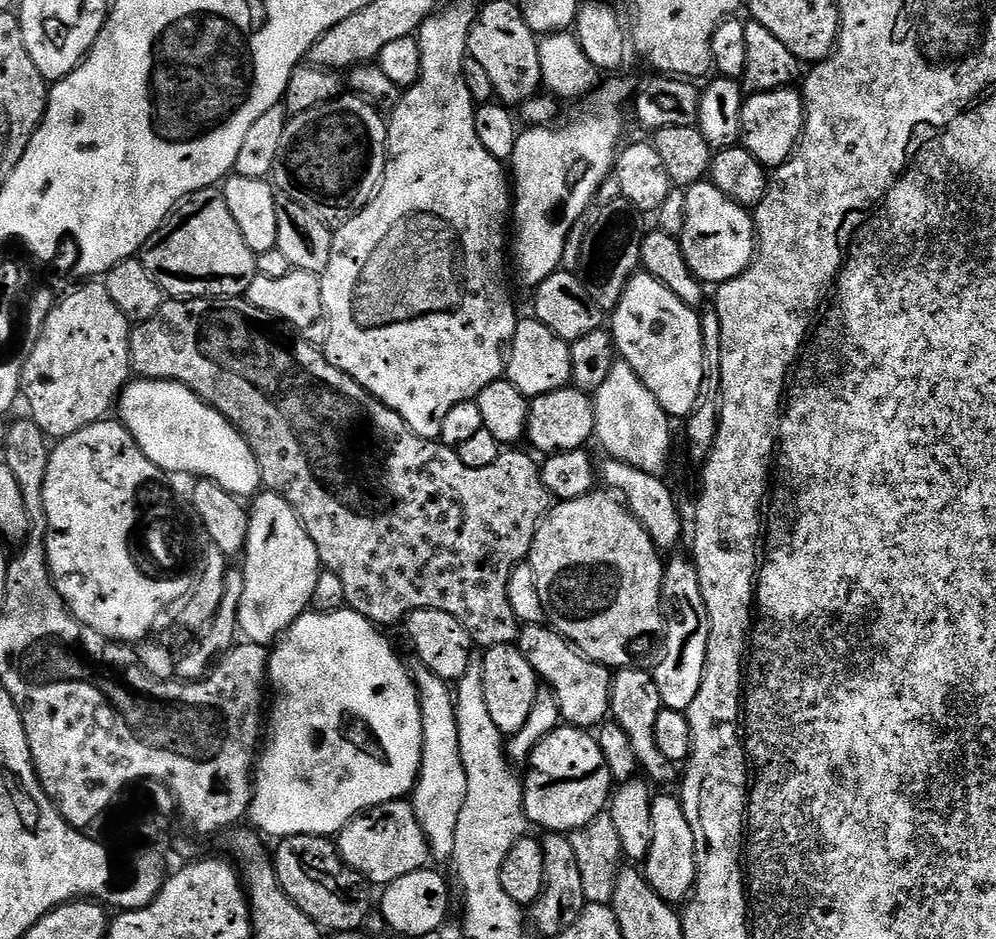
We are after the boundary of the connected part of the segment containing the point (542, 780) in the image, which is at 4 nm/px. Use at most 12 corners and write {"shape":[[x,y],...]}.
{"shape":[[555,728],[528,753],[529,825],[574,833],[614,781],[591,731]]}

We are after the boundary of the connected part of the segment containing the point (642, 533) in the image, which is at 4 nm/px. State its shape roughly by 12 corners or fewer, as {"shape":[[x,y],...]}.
{"shape":[[604,490],[530,563],[547,623],[610,670],[659,633],[666,564]]}

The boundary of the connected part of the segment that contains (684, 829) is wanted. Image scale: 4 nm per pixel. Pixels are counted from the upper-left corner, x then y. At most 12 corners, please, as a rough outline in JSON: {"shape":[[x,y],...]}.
{"shape":[[653,795],[642,871],[676,906],[696,885],[694,830],[675,795]]}

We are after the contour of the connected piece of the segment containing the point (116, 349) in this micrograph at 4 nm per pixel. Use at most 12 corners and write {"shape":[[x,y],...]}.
{"shape":[[103,282],[44,320],[20,372],[63,438],[113,411],[132,328]]}

